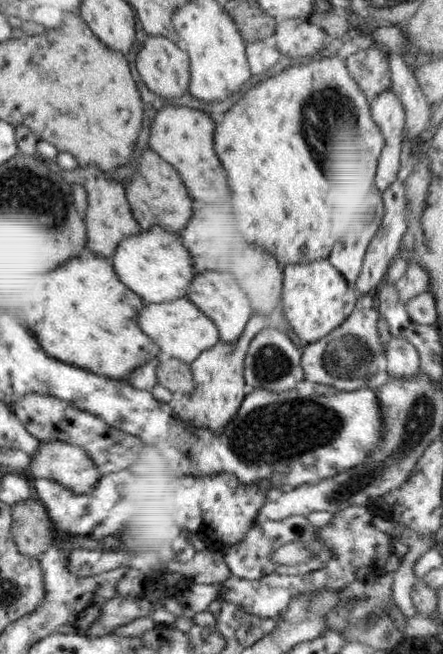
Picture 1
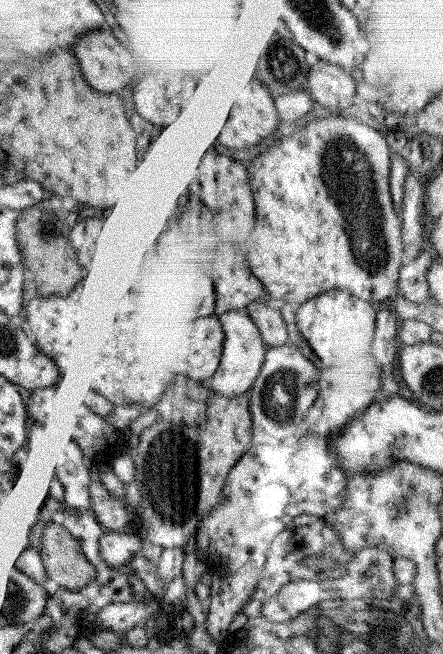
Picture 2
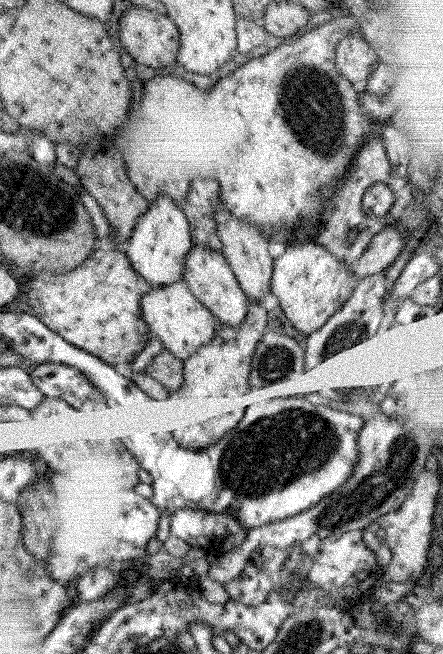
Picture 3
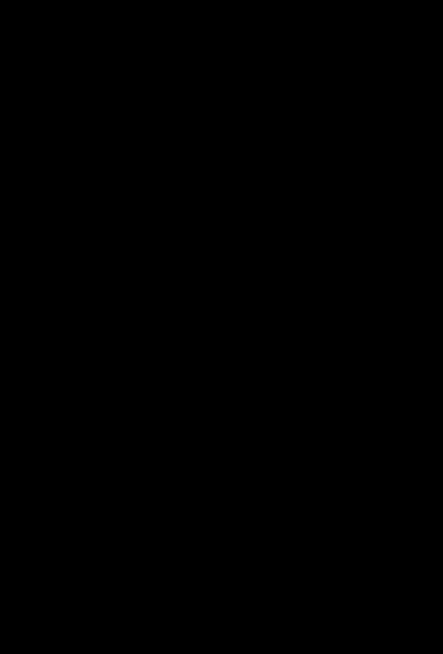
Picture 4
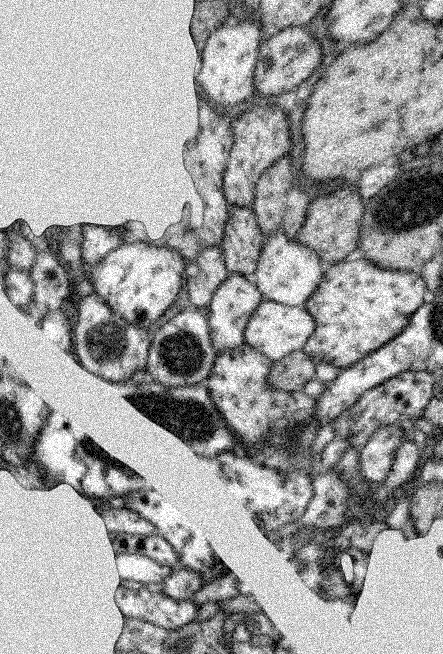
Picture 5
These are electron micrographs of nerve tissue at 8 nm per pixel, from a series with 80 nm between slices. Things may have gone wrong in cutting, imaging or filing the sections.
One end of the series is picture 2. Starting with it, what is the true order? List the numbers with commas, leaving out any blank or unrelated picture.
2, 5, 1, 3

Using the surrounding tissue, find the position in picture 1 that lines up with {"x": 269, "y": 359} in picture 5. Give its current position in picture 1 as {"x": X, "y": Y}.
{"x": 196, "y": 366}

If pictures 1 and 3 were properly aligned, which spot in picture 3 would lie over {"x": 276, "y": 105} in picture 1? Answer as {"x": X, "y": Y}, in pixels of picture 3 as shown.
{"x": 262, "y": 93}

